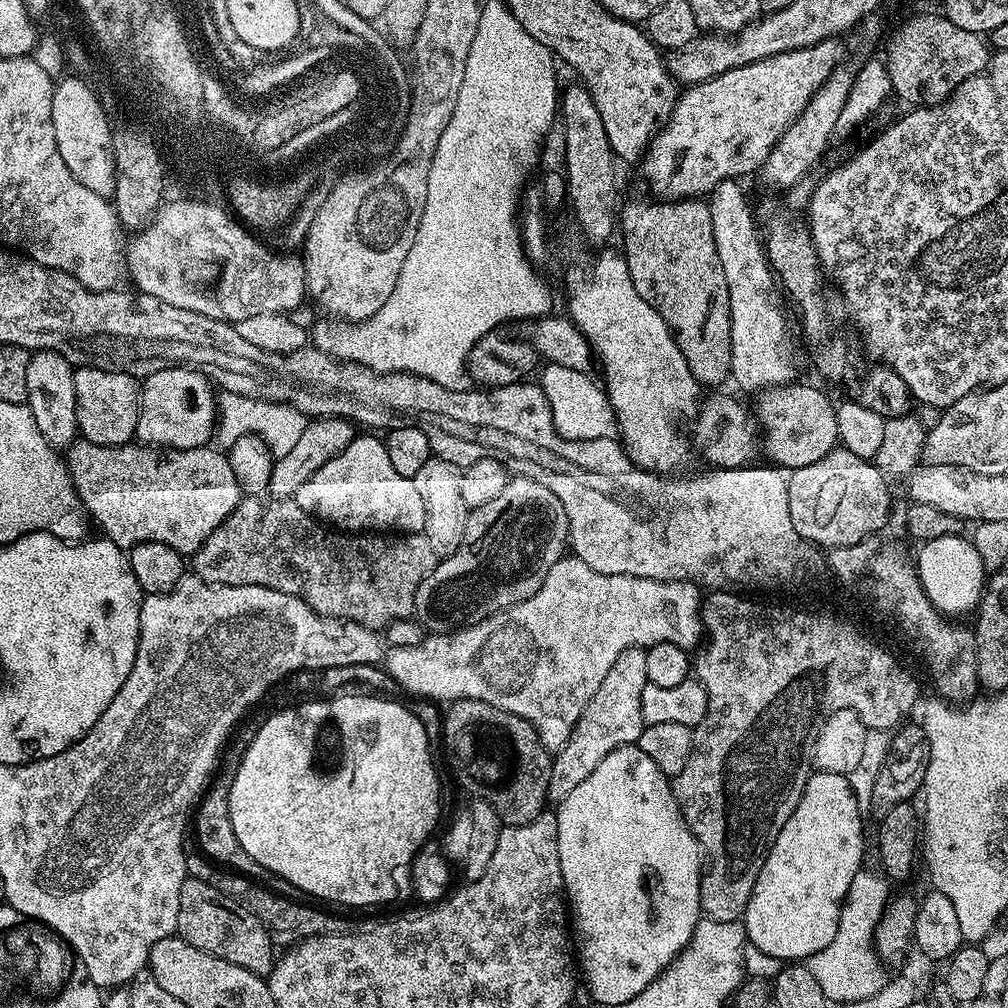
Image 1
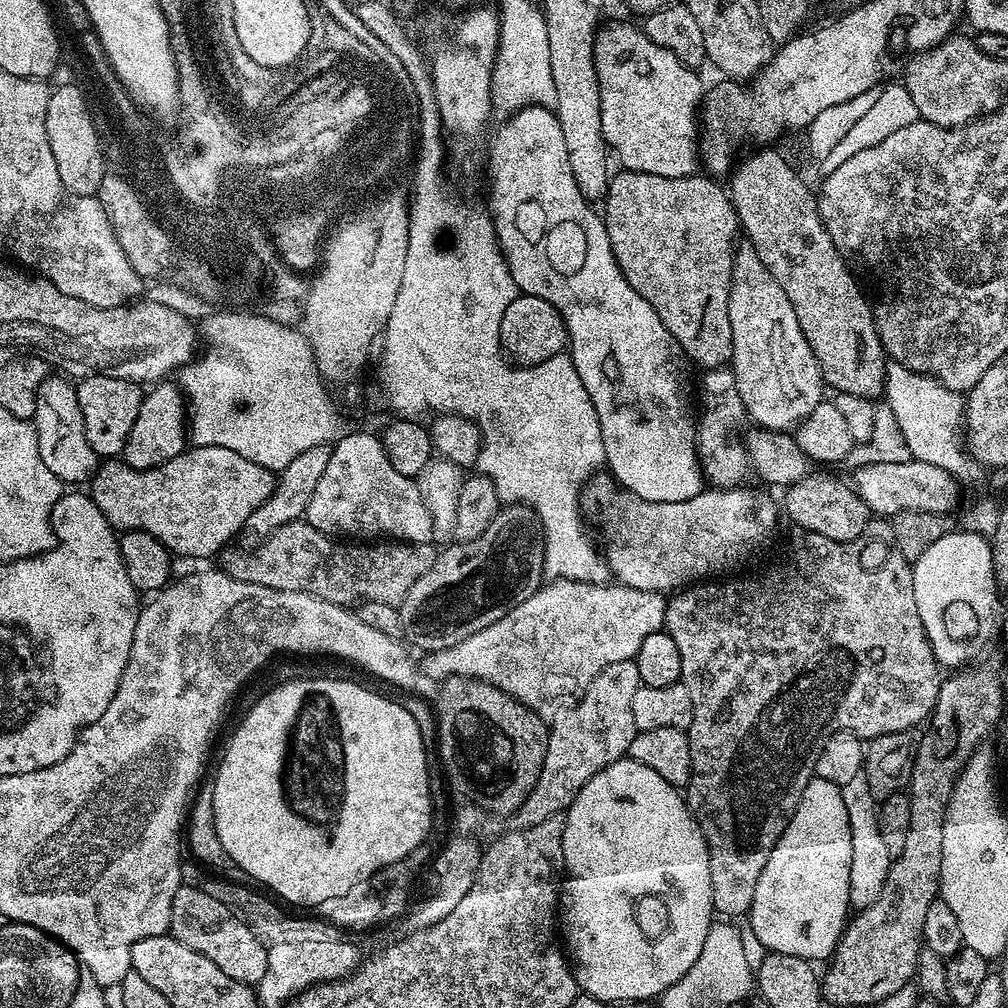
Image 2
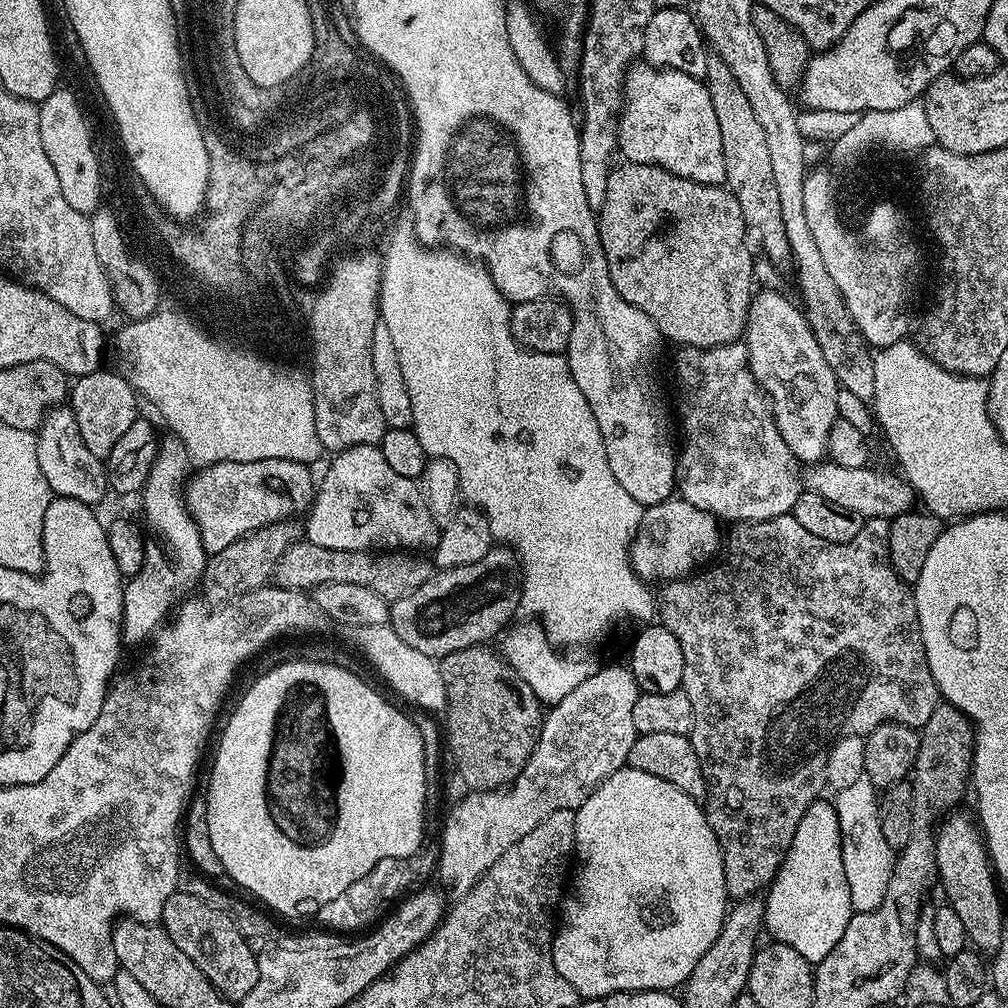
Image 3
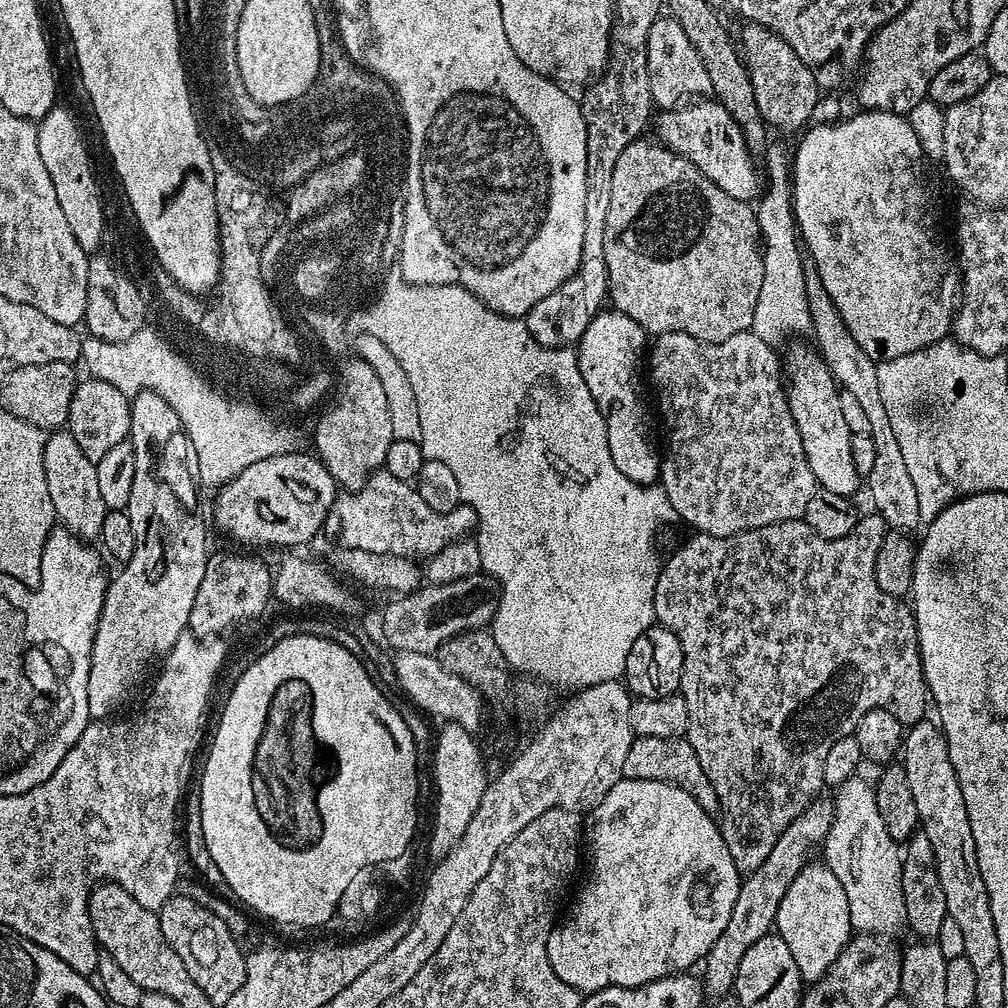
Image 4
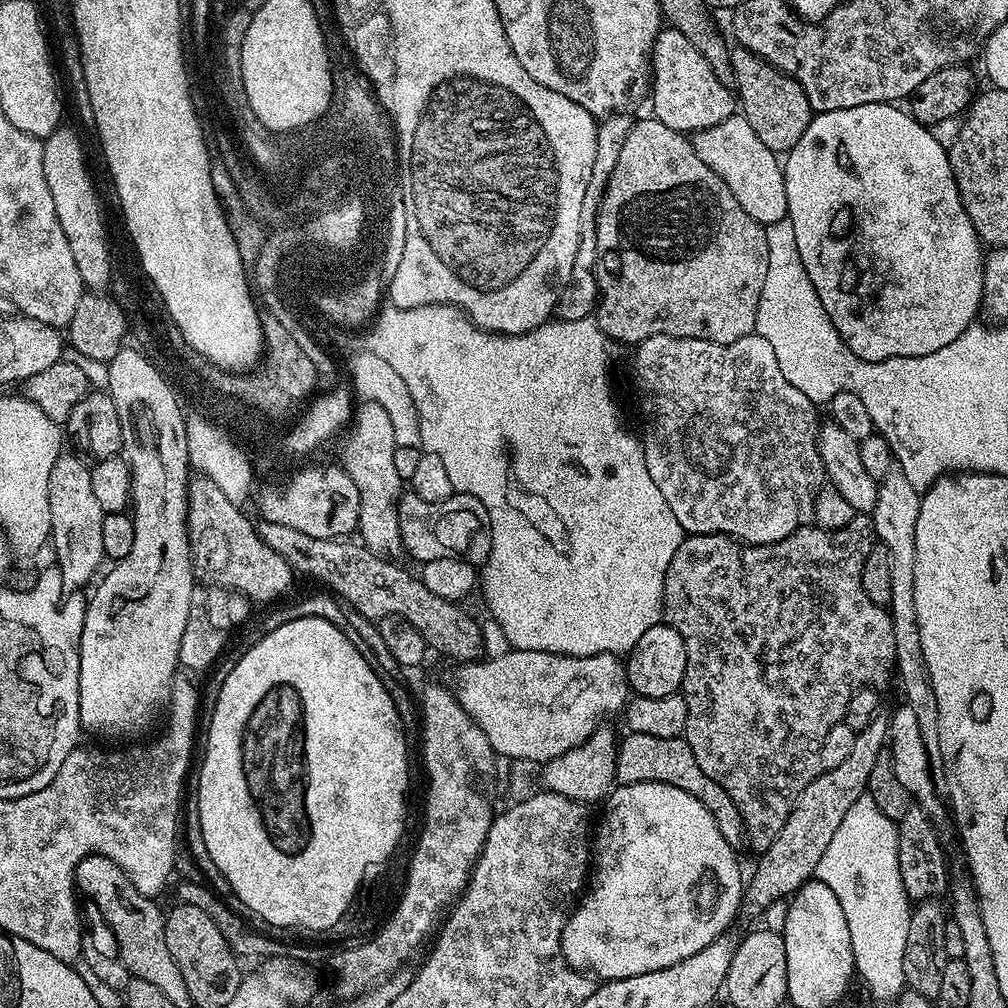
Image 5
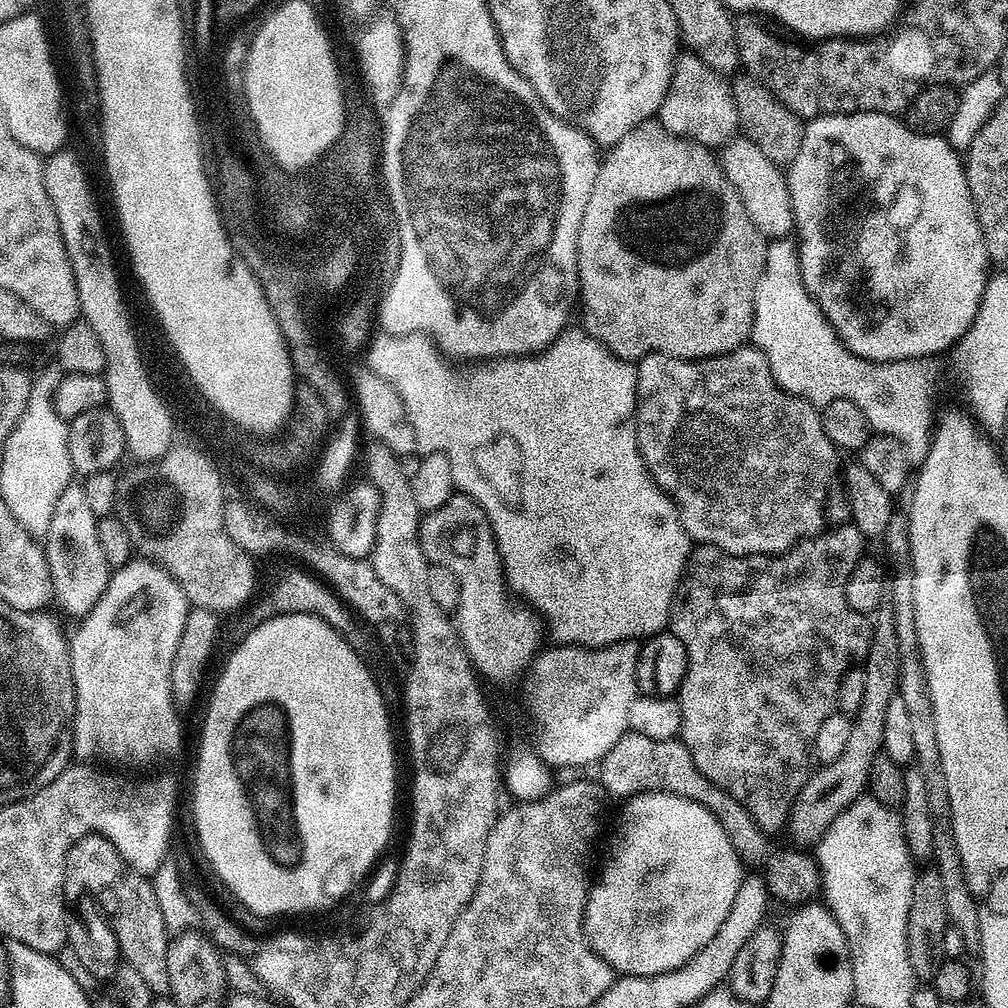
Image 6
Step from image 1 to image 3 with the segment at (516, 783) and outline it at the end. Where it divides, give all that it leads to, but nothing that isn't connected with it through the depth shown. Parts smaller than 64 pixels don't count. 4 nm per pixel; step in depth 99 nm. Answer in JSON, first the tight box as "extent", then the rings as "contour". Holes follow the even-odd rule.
{"extent":[439,645,545,792],"contour":[[[487,645],[467,647],[439,659],[439,673],[446,686],[447,708],[444,716],[446,746],[454,758],[456,768],[465,789],[484,792],[490,789],[507,787],[521,773],[529,761],[537,740],[541,736],[541,726],[545,717],[543,703],[520,675],[509,666],[501,653],[490,650]]]}

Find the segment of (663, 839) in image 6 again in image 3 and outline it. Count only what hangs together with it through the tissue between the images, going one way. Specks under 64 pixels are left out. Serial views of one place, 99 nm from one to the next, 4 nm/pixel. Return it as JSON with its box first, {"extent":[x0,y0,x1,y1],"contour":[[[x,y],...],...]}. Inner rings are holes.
{"extent":[552,766,730,1000],"contour":[[[625,766],[618,769],[614,774],[610,774],[610,778],[602,781],[590,794],[590,798],[586,798],[586,802],[582,802],[582,806],[575,809],[575,814],[574,838],[576,839],[576,847],[574,849],[574,860],[577,860],[580,865],[576,868],[576,877],[573,880],[571,877],[570,887],[558,908],[558,923],[555,925],[552,937],[554,970],[558,970],[558,974],[562,974],[562,978],[566,978],[566,982],[570,982],[570,986],[574,986],[578,995],[590,1000],[596,1000],[600,996],[613,996],[615,992],[667,992],[679,989],[690,978],[694,966],[698,966],[698,958],[702,958],[702,954],[706,954],[706,950],[710,950],[710,946],[714,946],[714,938],[718,938],[730,907],[730,897],[726,890],[724,867],[722,866],[722,850],[718,846],[718,838],[714,838],[714,830],[710,830],[710,822],[704,816],[703,807],[697,801],[691,800],[686,794],[682,794],[682,790],[678,790],[678,786],[670,786],[670,782],[662,782],[662,778],[654,778],[654,774],[646,774],[646,770],[634,770]]]}

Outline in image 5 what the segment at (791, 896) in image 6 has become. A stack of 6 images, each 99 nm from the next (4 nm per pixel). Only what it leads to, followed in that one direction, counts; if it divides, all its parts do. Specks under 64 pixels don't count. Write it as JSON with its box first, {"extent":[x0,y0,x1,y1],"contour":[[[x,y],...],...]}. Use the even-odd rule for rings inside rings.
{"extent":[616,732,746,850],"contour":[[[628,732],[619,741],[616,750],[616,784],[633,784],[634,782],[662,782],[670,786],[678,786],[678,790],[686,790],[690,798],[698,798],[706,810],[710,810],[710,818],[714,818],[714,826],[718,826],[722,838],[737,850],[746,844],[744,823],[738,814],[738,806],[734,806],[734,798],[709,778],[698,766],[698,758],[694,758],[694,750],[690,750],[687,740],[675,736],[674,738],[653,738],[650,734]]]}

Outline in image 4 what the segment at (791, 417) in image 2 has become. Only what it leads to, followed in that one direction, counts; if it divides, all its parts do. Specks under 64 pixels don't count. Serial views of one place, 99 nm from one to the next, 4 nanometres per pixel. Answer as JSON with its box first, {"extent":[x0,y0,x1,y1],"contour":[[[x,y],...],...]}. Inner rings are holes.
{"extent":[782,344,862,498],"contour":[[[796,344],[782,356],[782,376],[786,381],[790,414],[798,426],[798,434],[802,434],[802,450],[806,454],[806,462],[810,462],[817,485],[830,490],[830,494],[852,498],[856,487],[859,484],[861,487],[862,477],[855,470],[851,453],[853,434],[846,426],[839,406],[842,392],[819,352],[809,348]]]}

